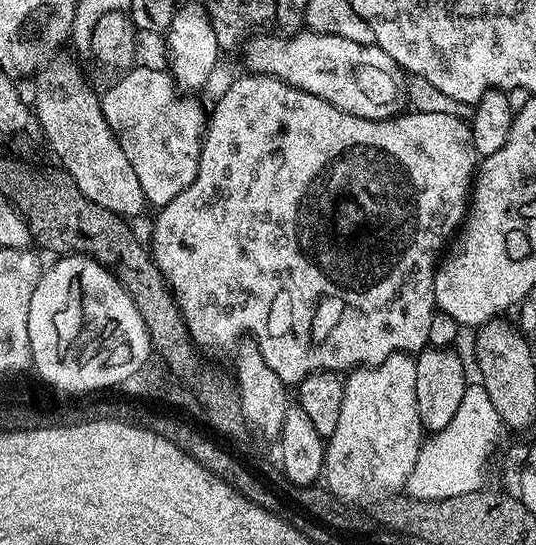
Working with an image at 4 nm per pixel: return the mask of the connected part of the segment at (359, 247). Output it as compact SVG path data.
M244 74L217 100L213 112L208 113L205 138L201 142L201 157L199 158L199 170L187 186L187 190L180 192L171 203L156 213L157 221L153 224L153 244L151 253L161 275L167 281L171 289L172 299L178 300L188 312L189 324L192 324L193 332L201 336L237 336L237 332L246 332L255 341L257 349L263 354L263 358L275 374L286 382L299 382L307 378L313 372L322 370L352 370L358 366L378 364L395 352L408 352L417 354L429 344L431 334L431 318L435 311L433 303L433 275L437 273L439 257L446 251L447 245L454 239L455 233L460 229L467 211L467 205L471 195L471 189L475 179L475 173L479 167L479 157L473 141L473 130L468 123L465 124L457 116L449 112L409 112L389 117L388 120L364 120L358 116L347 114L331 102L323 98L315 98L315 94L307 94L302 88L292 88L287 82L276 80L274 76L258 76L256 74Z

